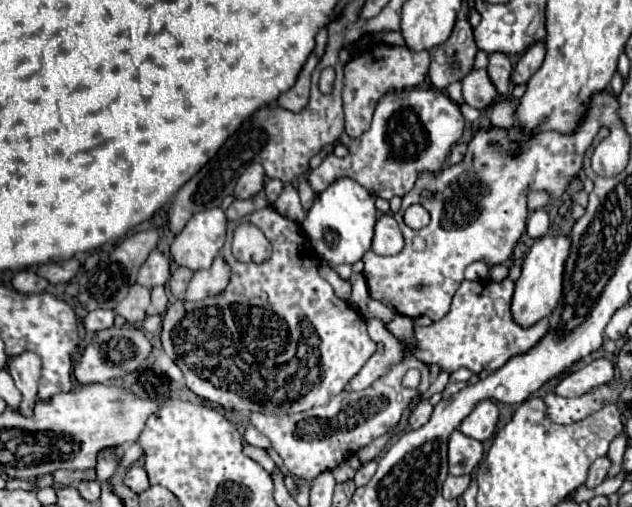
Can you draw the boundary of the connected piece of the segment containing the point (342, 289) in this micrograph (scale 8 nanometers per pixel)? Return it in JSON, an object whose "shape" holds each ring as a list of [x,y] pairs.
{"shape":[[[321,261],[319,273],[332,285],[335,295],[338,298],[342,300],[349,299],[352,292],[350,283],[348,283],[348,281],[342,280],[325,261]]]}

